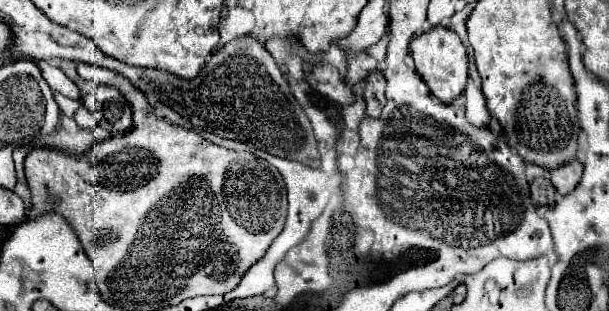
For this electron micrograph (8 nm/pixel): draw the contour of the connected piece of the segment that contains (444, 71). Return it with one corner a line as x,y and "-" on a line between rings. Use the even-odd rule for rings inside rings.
433,27
427,33
411,39
411,55
415,59
415,67
423,81
429,85
431,93
441,103
451,103
455,97
459,97
467,85
467,51
459,35
447,27

